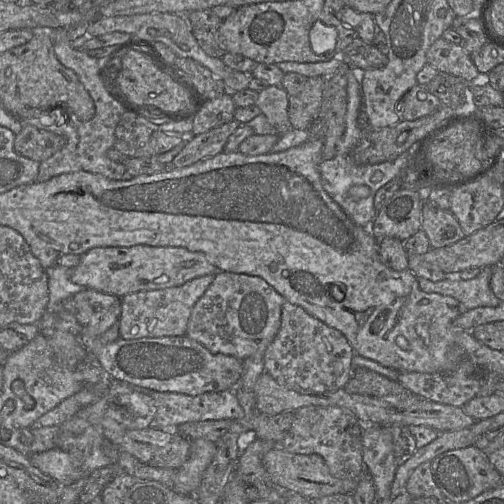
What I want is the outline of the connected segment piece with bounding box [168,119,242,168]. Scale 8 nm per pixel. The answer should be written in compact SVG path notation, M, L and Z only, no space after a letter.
M232 119L207 132L192 136L168 167L184 168L223 152L229 136L241 124L238 120Z

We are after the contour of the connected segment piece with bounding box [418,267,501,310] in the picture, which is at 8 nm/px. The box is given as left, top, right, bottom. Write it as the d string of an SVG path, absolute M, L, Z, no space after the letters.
M485 267L481 268L478 276L471 279L448 276L434 282L418 277L418 283L422 291L453 297L465 310L469 310L477 307L495 307L501 303L491 290L490 279L491 269Z

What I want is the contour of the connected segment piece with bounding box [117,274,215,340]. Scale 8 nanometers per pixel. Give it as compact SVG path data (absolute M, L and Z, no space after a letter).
M208 274L180 286L140 291L121 297L121 313L117 322L120 338L135 340L185 336L193 307L213 282L214 276Z

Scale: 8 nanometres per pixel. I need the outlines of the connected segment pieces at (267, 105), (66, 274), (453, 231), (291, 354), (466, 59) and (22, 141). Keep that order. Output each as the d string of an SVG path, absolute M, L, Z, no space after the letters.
M267 85L259 92L255 104L274 128L274 133L281 135L291 129L288 117L289 94L282 86Z
M53 266L45 269L48 277L49 303L48 312L66 310L65 302L78 292L86 288L75 284L70 279L70 269L67 267Z
M426 199L422 211L421 230L426 233L432 248L451 245L466 236L451 211L441 209Z
M288 301L282 306L281 325L263 354L264 371L281 385L296 391L317 393L345 388L354 372L355 351L347 338Z
M438 39L427 52L427 63L440 73L447 73L472 82L479 76L472 57L458 44Z
M24 124L16 134L13 148L21 156L42 162L61 150L65 144L63 136Z

